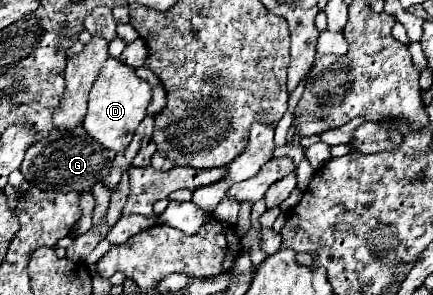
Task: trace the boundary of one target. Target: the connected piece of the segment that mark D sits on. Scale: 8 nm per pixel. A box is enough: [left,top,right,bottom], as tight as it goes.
[83,57,151,153]

